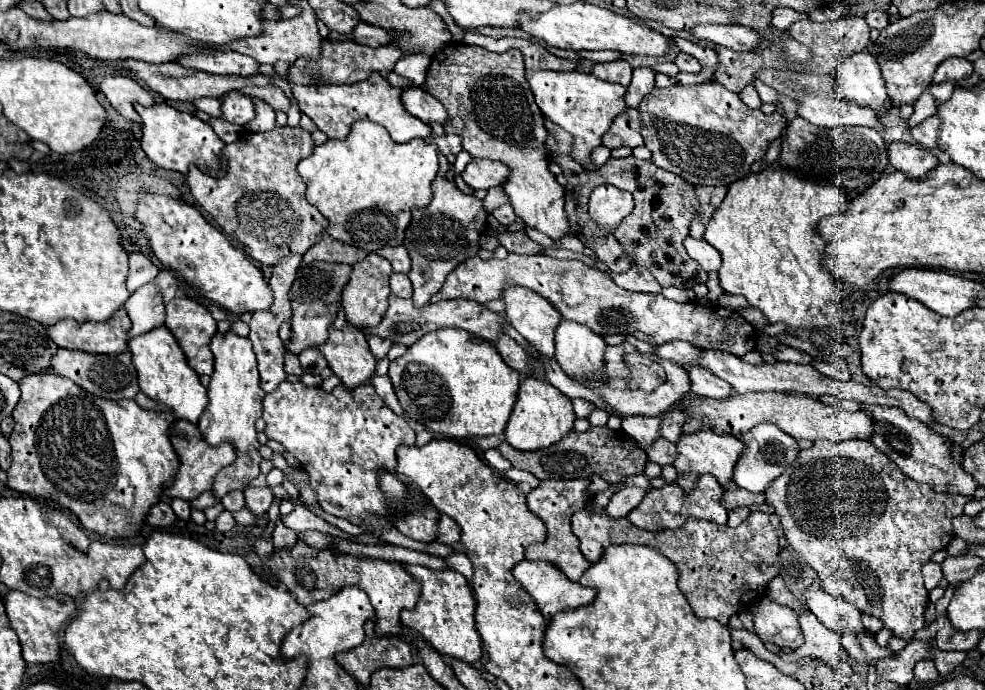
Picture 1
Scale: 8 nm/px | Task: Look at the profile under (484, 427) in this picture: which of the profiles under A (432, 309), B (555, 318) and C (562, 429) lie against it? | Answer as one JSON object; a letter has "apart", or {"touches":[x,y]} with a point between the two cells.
{"A":{"touches":[456,328]},"B":"apart","C":{"touches":[513,406]}}

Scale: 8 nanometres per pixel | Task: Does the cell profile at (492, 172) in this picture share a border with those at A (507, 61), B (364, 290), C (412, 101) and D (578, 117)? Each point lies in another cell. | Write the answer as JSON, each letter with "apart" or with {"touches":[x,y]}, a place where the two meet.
{"A":{"touches":[496,161]},"B":"apart","C":"apart","D":"apart"}

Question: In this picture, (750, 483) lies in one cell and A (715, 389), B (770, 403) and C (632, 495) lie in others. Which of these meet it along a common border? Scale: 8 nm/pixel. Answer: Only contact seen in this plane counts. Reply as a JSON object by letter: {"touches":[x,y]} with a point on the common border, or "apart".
{"A":"apart","B":{"touches":[772,424]},"C":"apart"}

